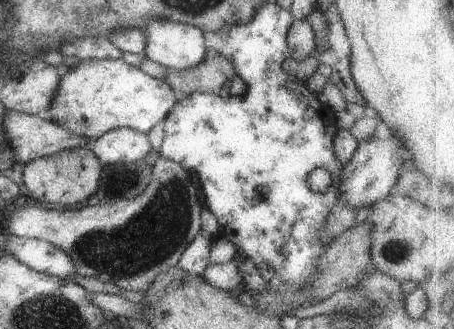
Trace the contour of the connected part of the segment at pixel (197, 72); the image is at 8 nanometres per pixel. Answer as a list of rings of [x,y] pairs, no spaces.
[[[208,49],[204,61],[187,70],[168,69],[165,82],[175,91],[190,95],[196,92],[220,95],[227,80],[237,76],[234,64],[220,52]]]

